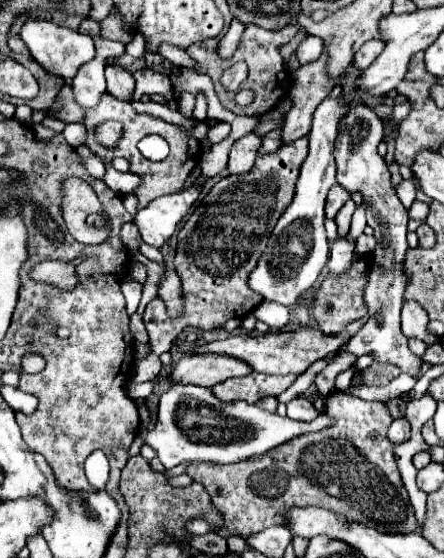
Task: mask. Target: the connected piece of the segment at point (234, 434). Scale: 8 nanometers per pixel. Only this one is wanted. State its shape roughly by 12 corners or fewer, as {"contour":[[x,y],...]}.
{"contour":[[174,385],[144,441],[164,467],[236,463],[334,423]]}

